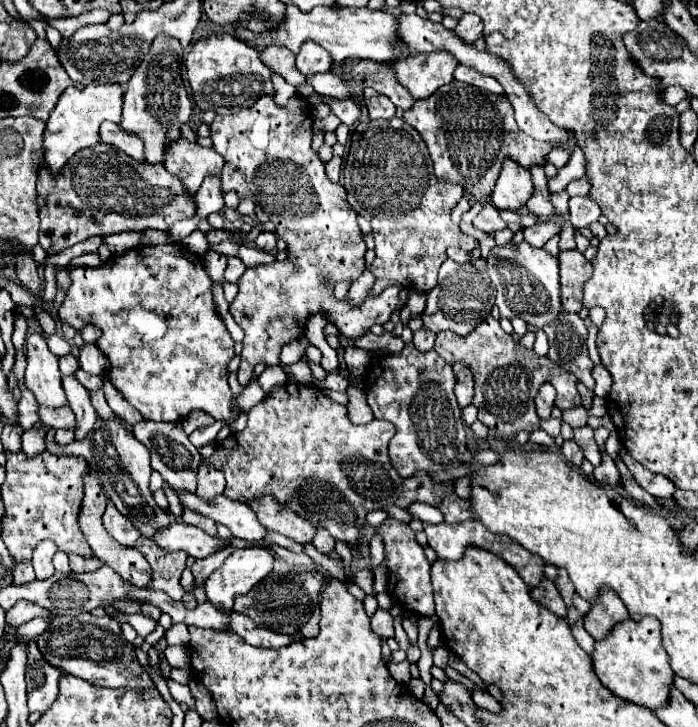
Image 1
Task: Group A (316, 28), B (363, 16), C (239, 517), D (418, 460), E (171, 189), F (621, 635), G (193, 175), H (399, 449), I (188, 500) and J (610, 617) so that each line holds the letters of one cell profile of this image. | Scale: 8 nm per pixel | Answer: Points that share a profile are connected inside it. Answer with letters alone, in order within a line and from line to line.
A B
C I
D H
E
F
G
J

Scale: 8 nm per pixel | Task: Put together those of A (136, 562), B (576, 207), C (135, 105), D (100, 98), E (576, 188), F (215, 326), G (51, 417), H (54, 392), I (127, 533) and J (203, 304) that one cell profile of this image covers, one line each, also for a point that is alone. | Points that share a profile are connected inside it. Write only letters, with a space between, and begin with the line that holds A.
A
B
C
D
E
F J
G
H
I

